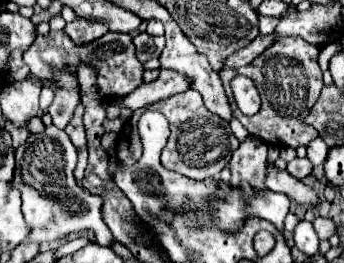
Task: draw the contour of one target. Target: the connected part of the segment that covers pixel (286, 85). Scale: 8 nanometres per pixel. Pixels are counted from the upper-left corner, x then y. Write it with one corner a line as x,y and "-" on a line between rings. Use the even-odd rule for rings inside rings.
284,36
284,38
278,38
270,48
266,48
252,64
238,68
238,70
232,70
232,68
220,70
220,78
226,88
226,96
232,104
234,118
238,118
252,136
258,136
262,142
266,142
270,146
290,146
290,148
308,146
308,142
314,140
318,136
318,132
312,126
304,124
302,116
306,116
312,110
312,106
318,100
320,90
324,86
322,70
318,66
318,52
320,52
318,46
308,44
300,36
-
236,74
248,76
254,82
254,86
258,88
262,106
256,116
244,116
234,102
230,82

